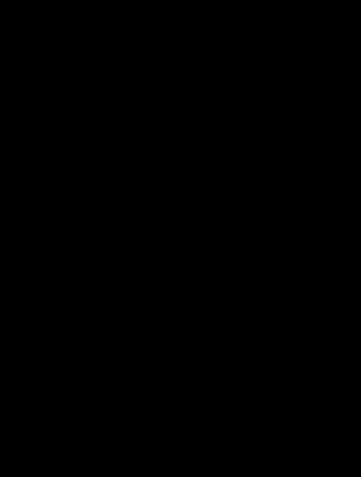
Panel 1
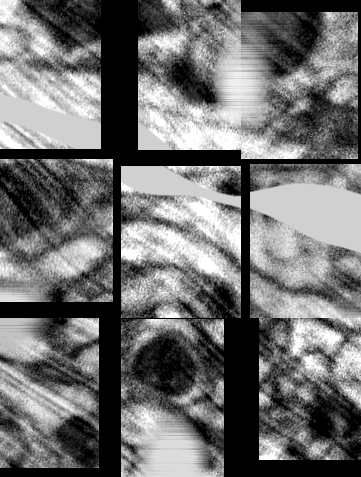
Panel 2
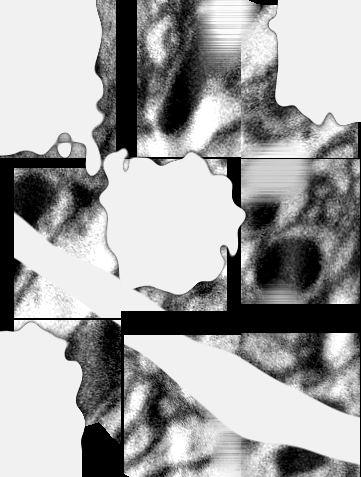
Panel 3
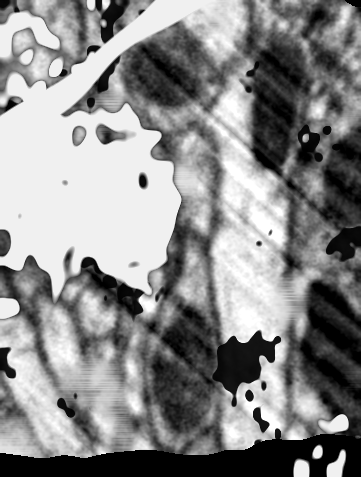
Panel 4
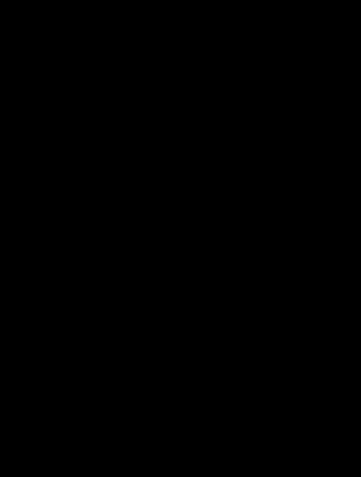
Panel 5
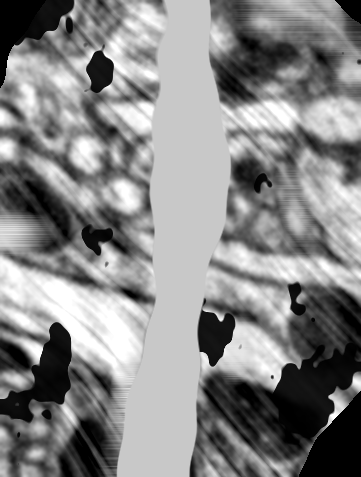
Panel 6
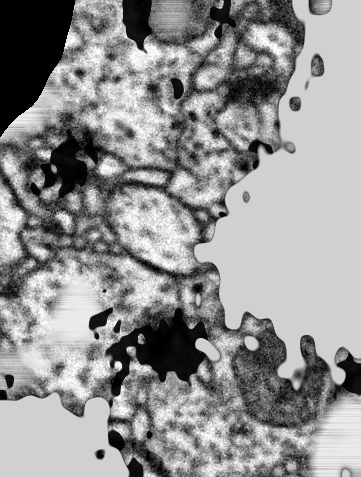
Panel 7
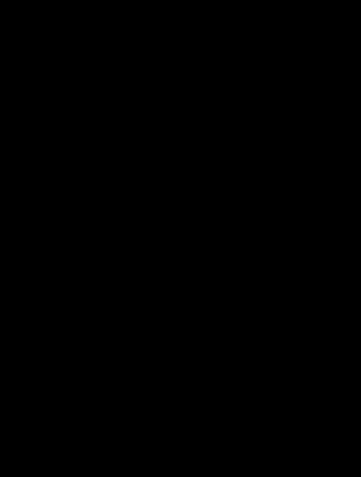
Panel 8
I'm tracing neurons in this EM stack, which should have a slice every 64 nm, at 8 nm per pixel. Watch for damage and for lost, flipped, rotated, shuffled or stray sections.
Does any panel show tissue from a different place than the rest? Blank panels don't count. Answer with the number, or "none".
7

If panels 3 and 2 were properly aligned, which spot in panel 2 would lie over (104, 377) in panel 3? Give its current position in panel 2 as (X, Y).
(30, 217)

